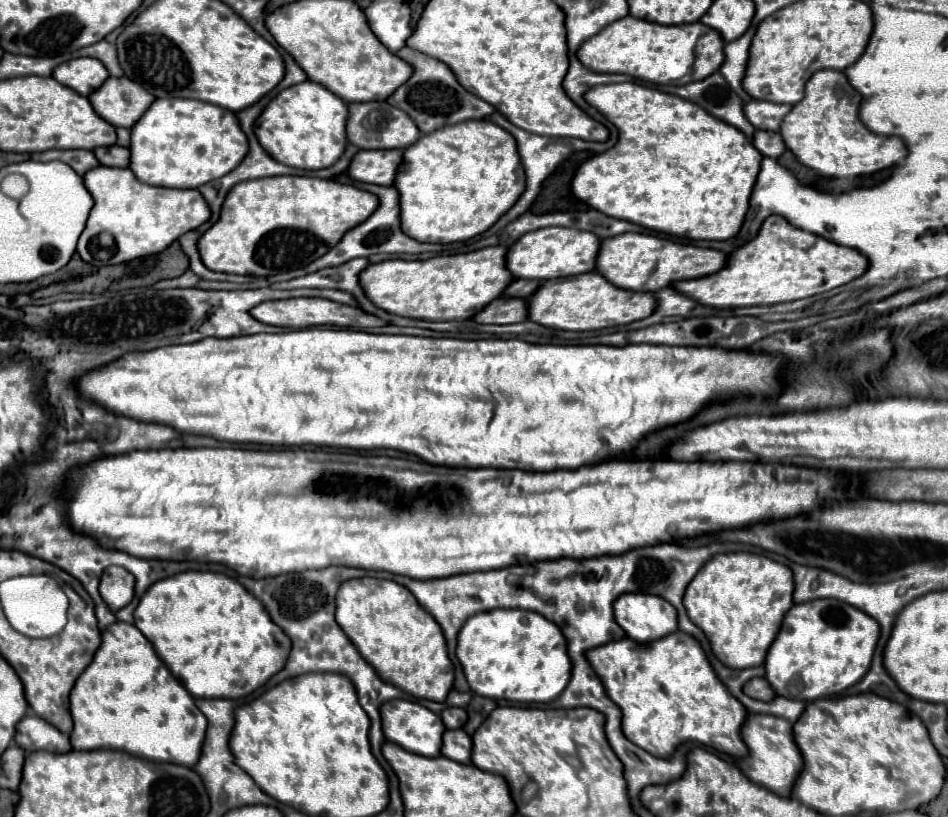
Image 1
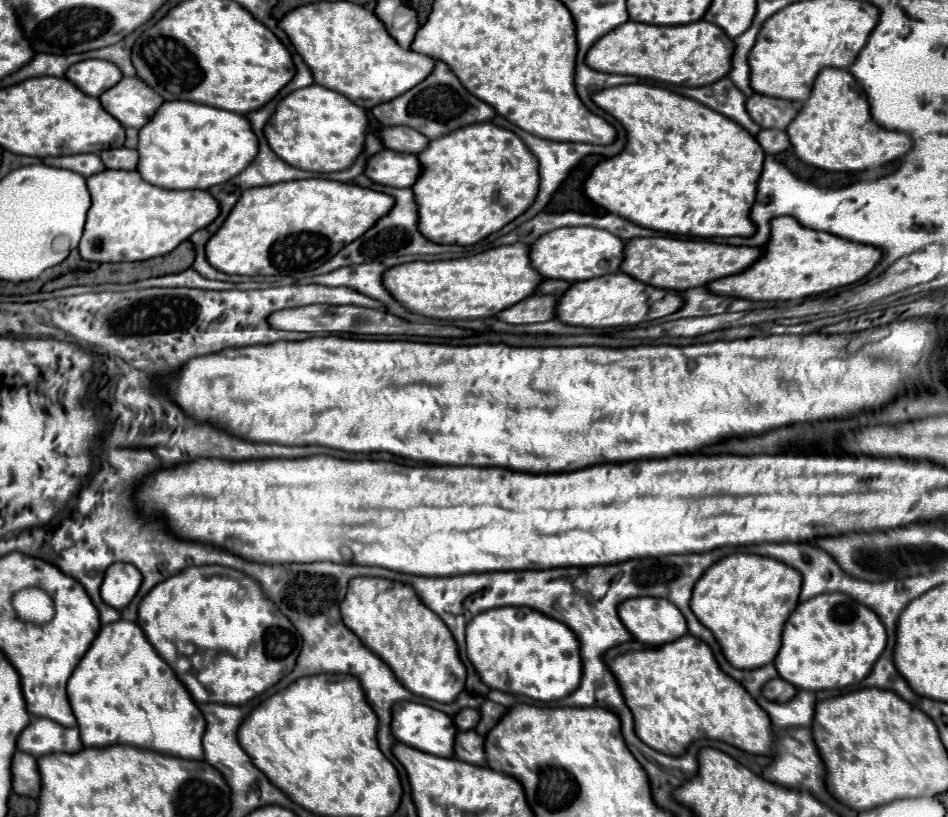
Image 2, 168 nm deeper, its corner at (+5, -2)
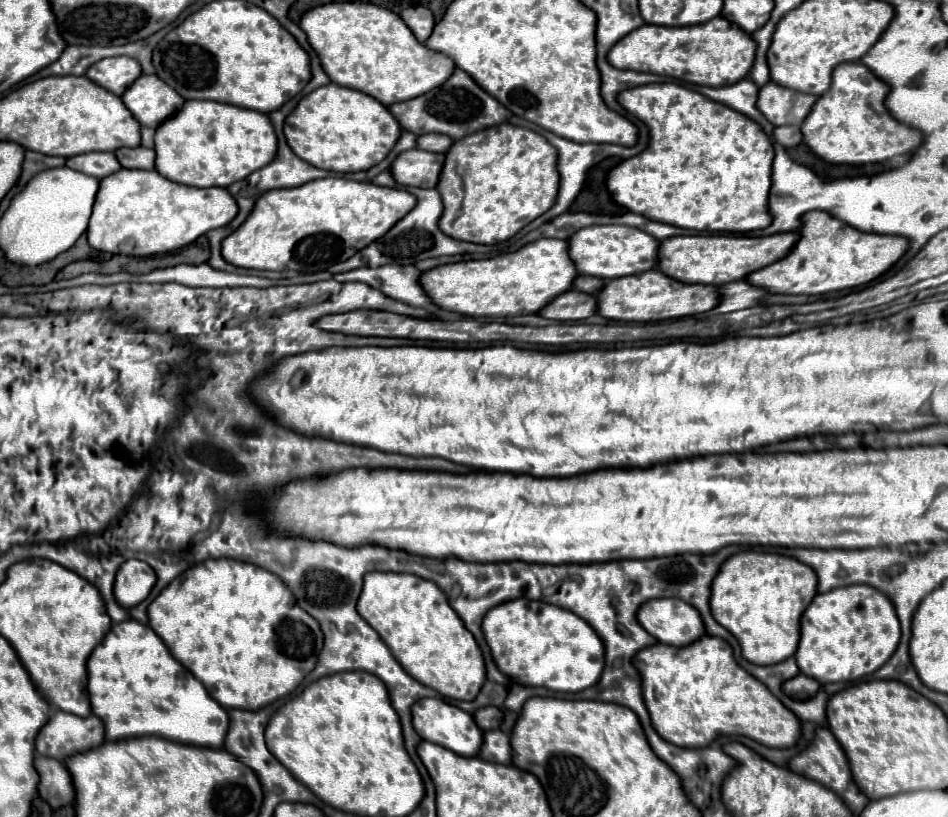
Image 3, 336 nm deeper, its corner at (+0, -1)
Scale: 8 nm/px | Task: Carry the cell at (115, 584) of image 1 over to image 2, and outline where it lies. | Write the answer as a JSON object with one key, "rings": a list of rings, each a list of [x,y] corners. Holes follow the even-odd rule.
{"rings":[[[112,563],[112,567],[108,567],[104,575],[100,595],[104,603],[122,611],[134,599],[140,583],[142,583],[142,575],[140,571],[136,571],[134,565]]]}

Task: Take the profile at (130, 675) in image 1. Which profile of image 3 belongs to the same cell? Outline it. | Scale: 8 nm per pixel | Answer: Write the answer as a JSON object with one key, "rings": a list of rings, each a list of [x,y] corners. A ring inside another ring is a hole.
{"rings":[[[135,620],[113,624],[105,640],[93,650],[87,670],[93,714],[105,722],[109,740],[161,736],[193,746],[223,748],[229,728],[227,710],[171,656],[169,648],[149,626]]]}

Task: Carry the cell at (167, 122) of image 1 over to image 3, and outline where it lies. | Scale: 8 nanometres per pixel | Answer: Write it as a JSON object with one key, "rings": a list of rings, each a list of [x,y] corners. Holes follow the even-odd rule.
{"rings":[[[187,100],[175,116],[157,128],[155,152],[157,172],[167,180],[195,188],[227,188],[275,158],[277,134],[263,112],[213,100]]]}

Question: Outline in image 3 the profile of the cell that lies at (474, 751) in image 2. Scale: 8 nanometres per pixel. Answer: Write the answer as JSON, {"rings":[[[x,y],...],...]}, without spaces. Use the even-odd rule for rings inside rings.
{"rings":[[[503,730],[485,732],[485,740],[483,740],[479,756],[483,760],[487,760],[487,762],[511,764],[511,740],[509,740],[509,734],[505,734]]]}

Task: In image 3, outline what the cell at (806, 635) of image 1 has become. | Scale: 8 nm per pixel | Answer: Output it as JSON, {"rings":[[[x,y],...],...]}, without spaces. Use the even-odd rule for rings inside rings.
{"rings":[[[853,584],[835,588],[825,594],[817,594],[801,618],[801,640],[795,652],[797,664],[803,674],[817,678],[821,684],[829,682],[853,682],[881,668],[895,652],[901,638],[901,626],[893,602],[877,588],[867,584]]]}

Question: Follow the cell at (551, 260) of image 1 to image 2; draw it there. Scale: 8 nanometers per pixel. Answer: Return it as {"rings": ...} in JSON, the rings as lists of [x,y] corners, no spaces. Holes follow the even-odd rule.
{"rings":[[[562,227],[554,229],[536,243],[530,245],[530,263],[536,273],[544,279],[564,279],[564,281],[586,281],[600,275],[616,273],[622,259],[624,241],[596,227]]]}

